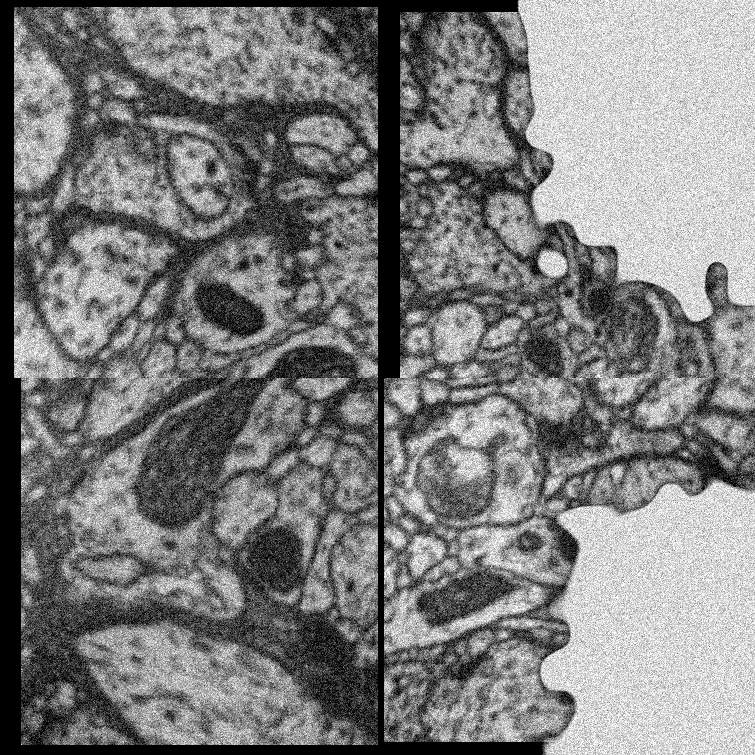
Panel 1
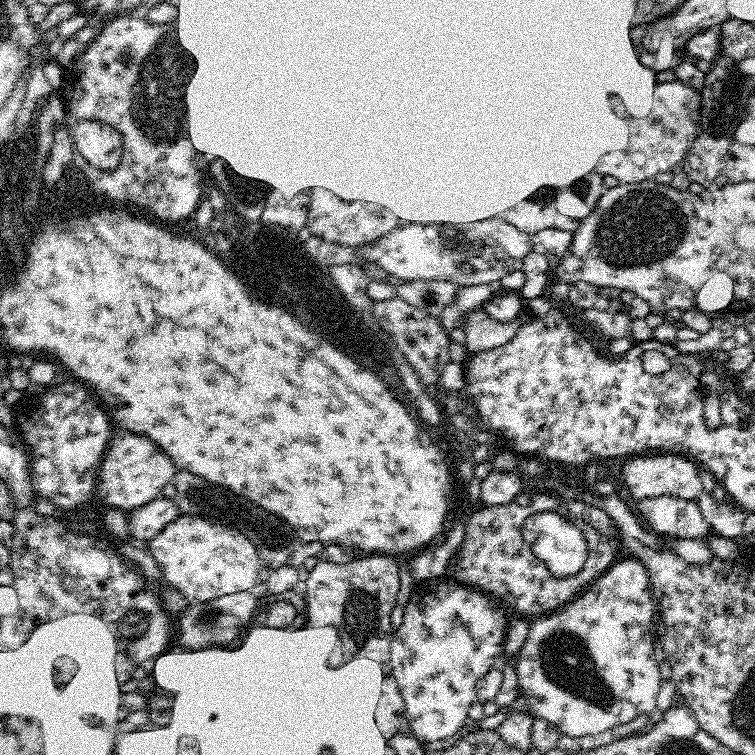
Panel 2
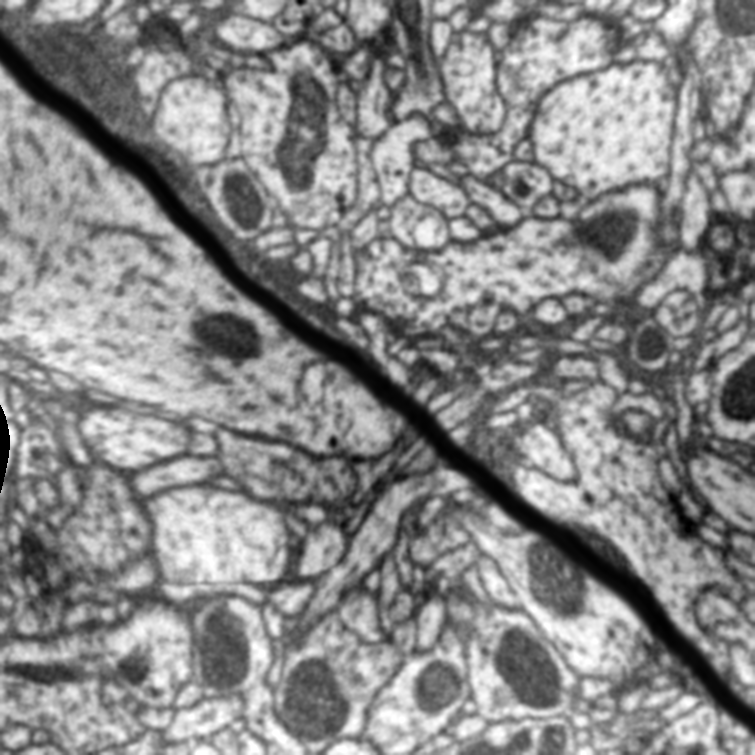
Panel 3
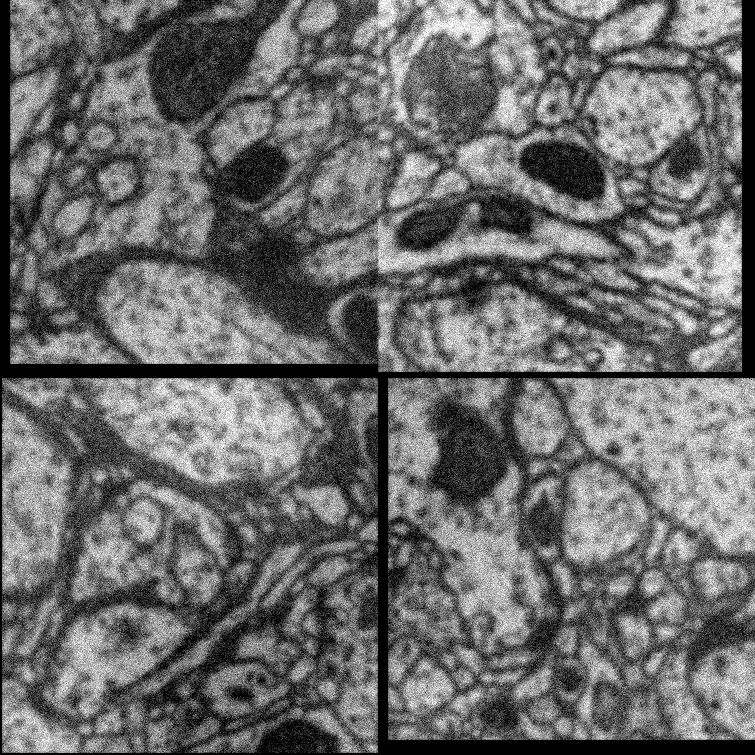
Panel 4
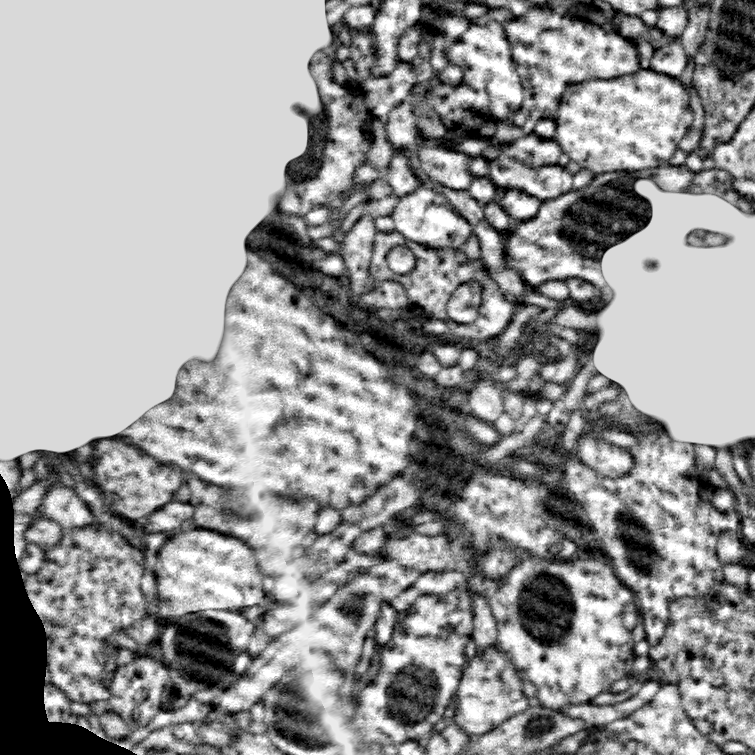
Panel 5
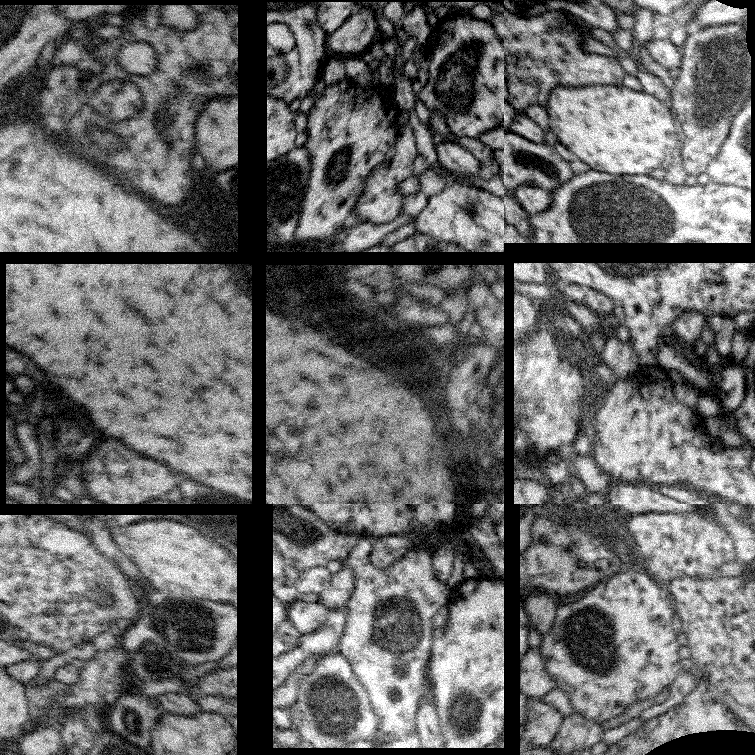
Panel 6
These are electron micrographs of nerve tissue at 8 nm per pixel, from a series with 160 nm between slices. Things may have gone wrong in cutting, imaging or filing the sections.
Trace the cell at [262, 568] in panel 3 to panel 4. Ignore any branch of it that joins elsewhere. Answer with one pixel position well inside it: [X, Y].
[599, 516]

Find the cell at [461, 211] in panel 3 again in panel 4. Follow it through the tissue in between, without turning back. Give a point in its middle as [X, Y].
[416, 172]

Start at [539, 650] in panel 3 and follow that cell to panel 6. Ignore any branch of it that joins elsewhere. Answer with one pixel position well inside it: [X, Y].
[541, 724]

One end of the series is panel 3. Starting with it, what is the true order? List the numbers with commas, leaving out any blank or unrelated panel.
3, 5, 6, 2, 1, 4

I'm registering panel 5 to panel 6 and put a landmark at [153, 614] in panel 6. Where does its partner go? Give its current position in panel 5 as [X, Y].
[177, 637]

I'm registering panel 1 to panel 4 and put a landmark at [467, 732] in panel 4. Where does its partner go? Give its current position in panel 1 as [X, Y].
[502, 355]

